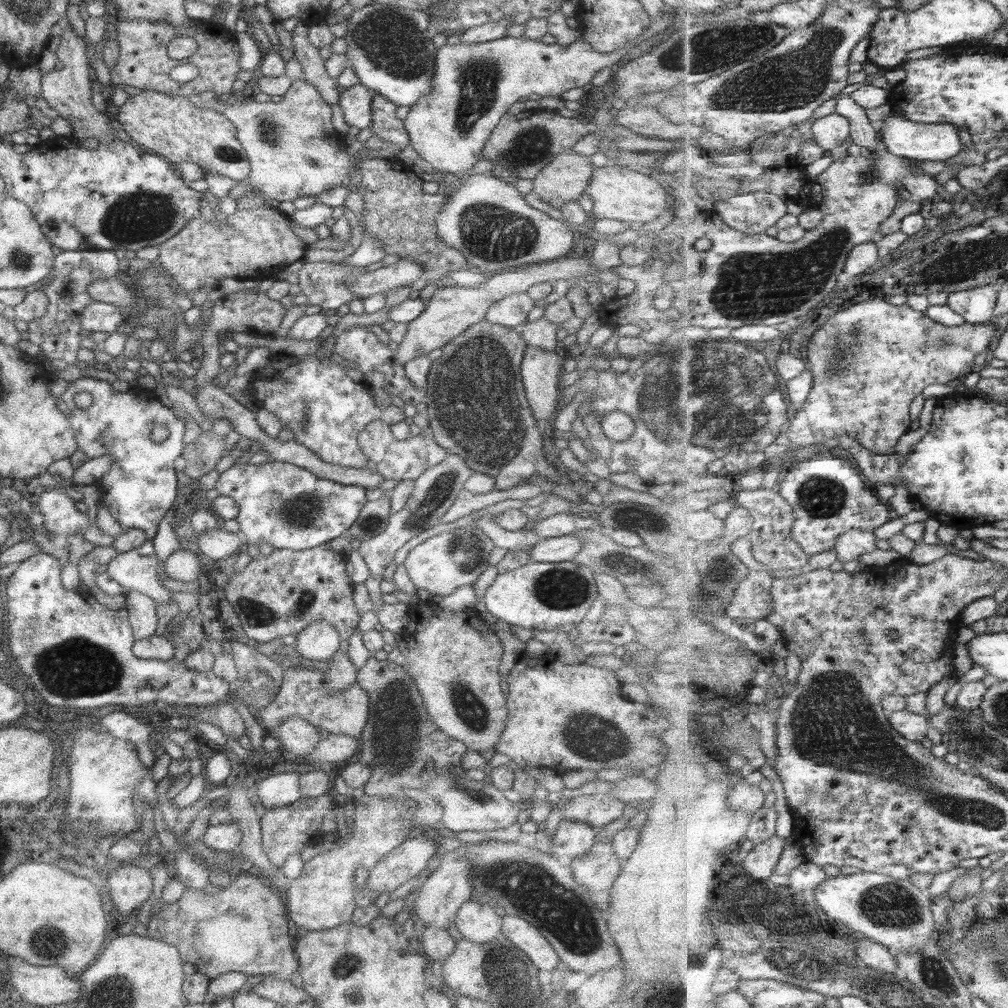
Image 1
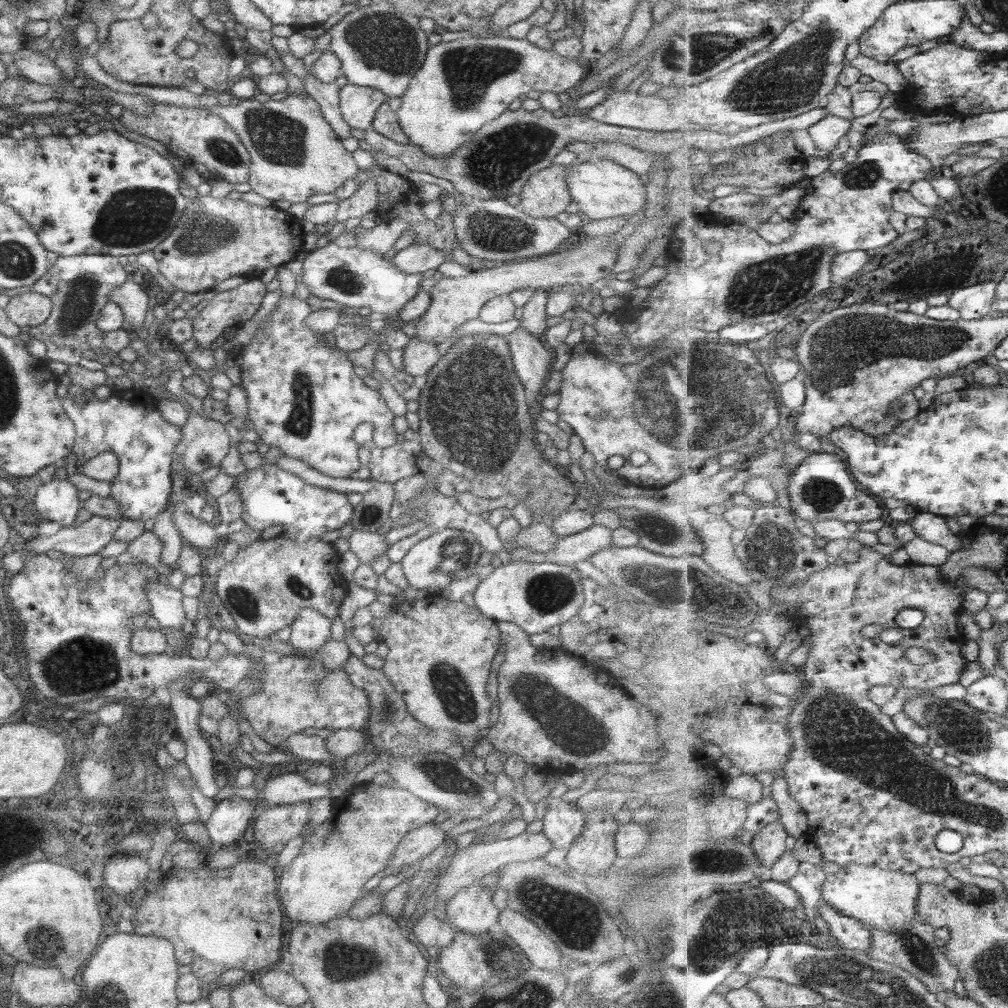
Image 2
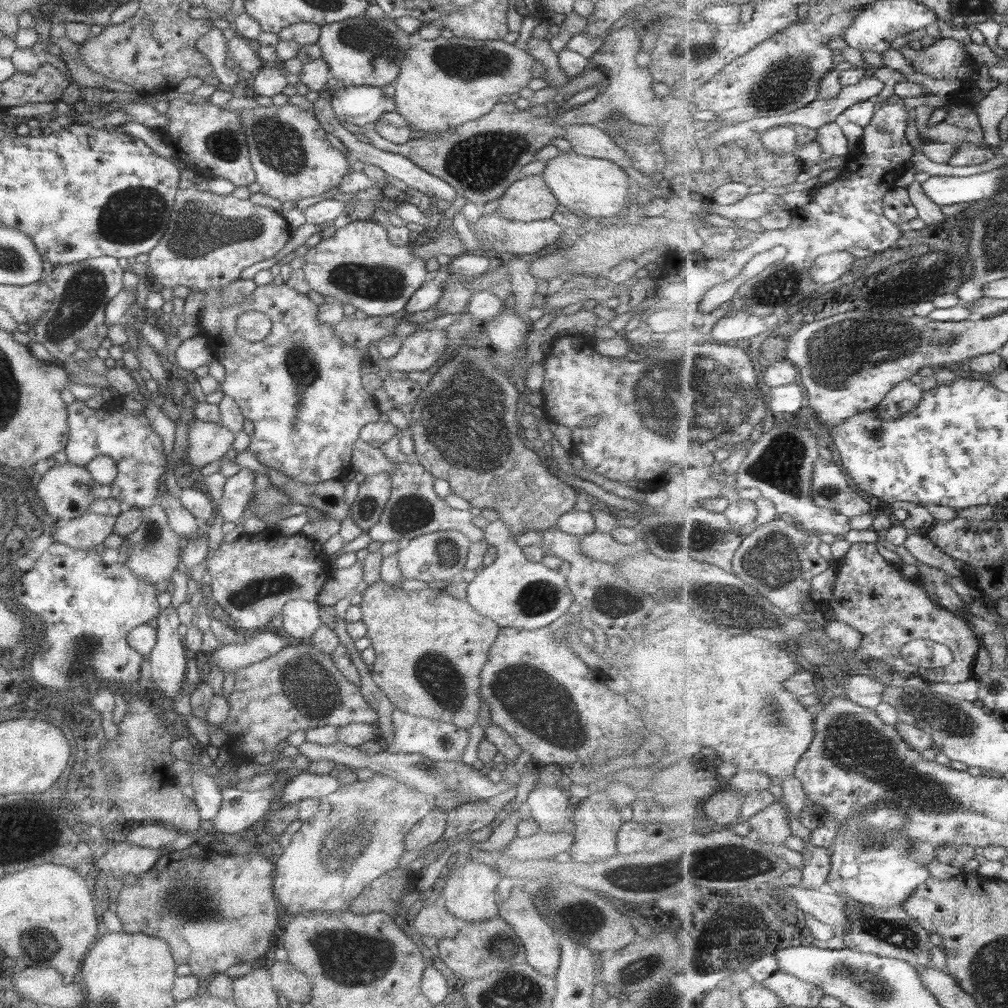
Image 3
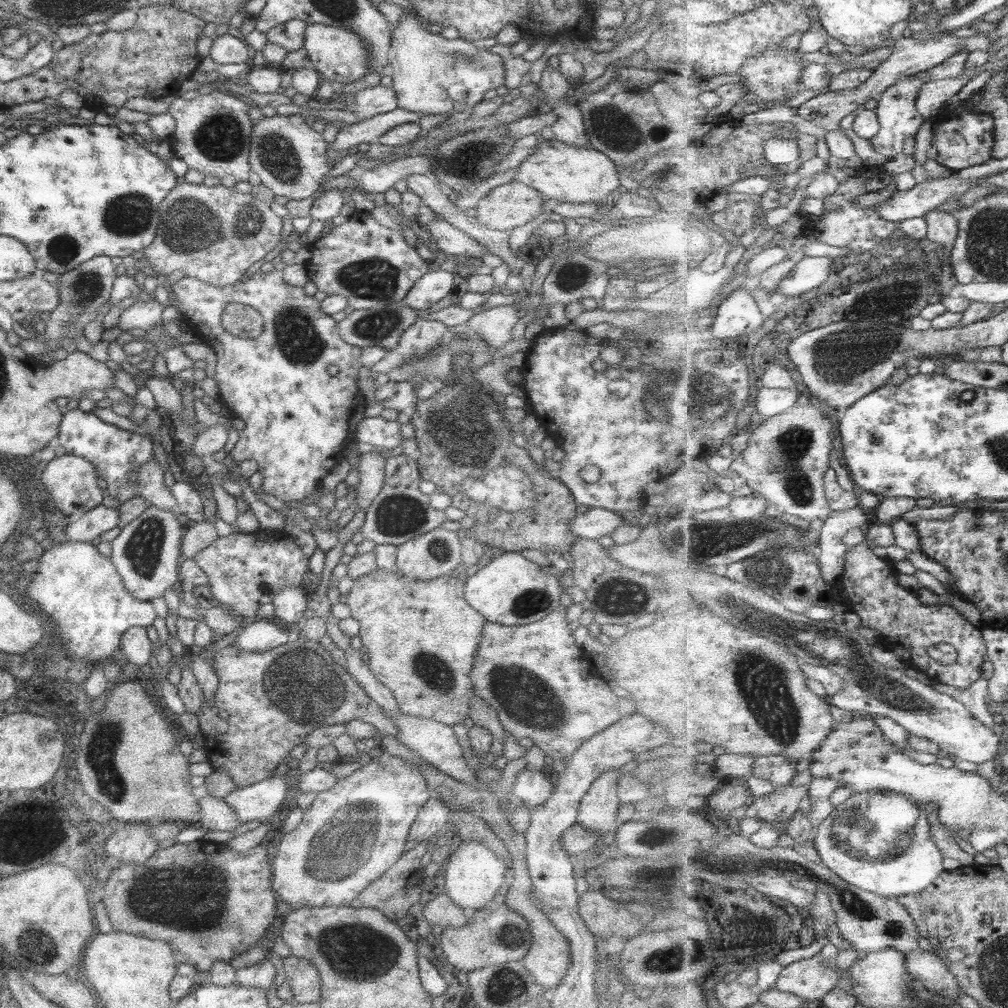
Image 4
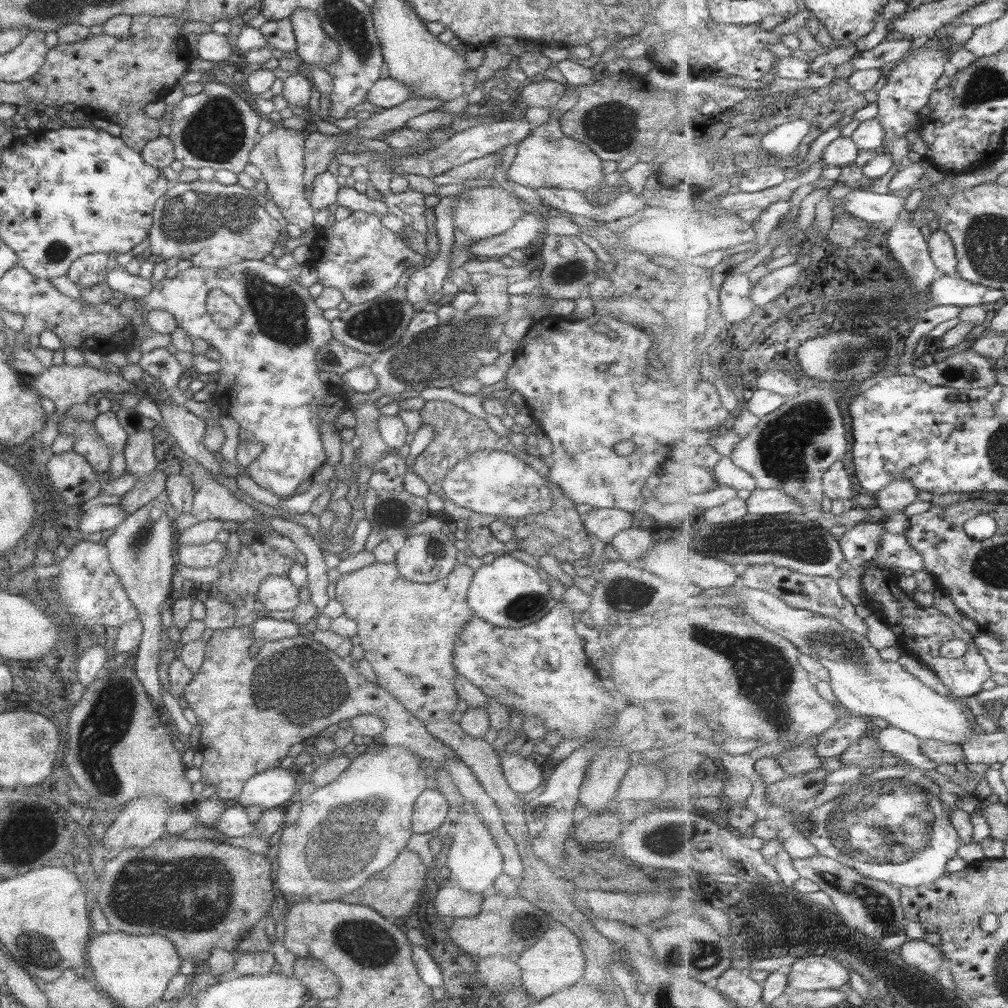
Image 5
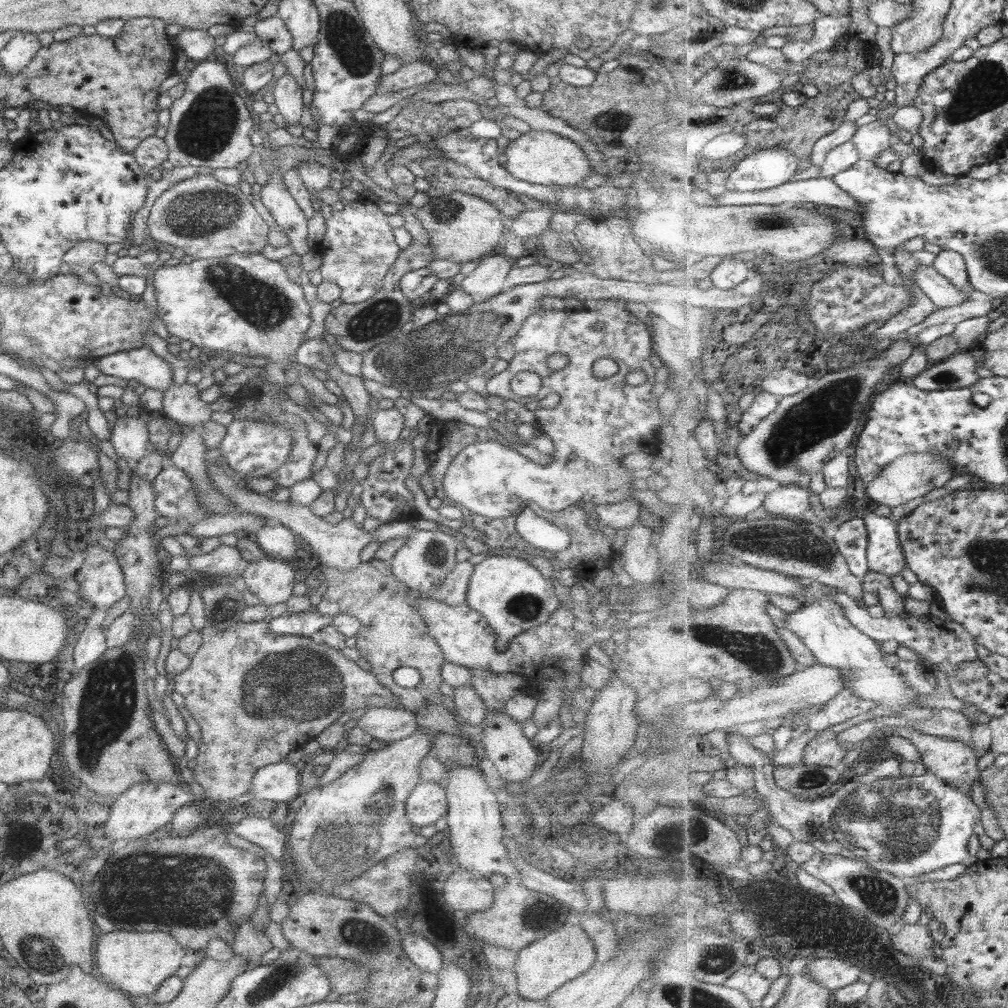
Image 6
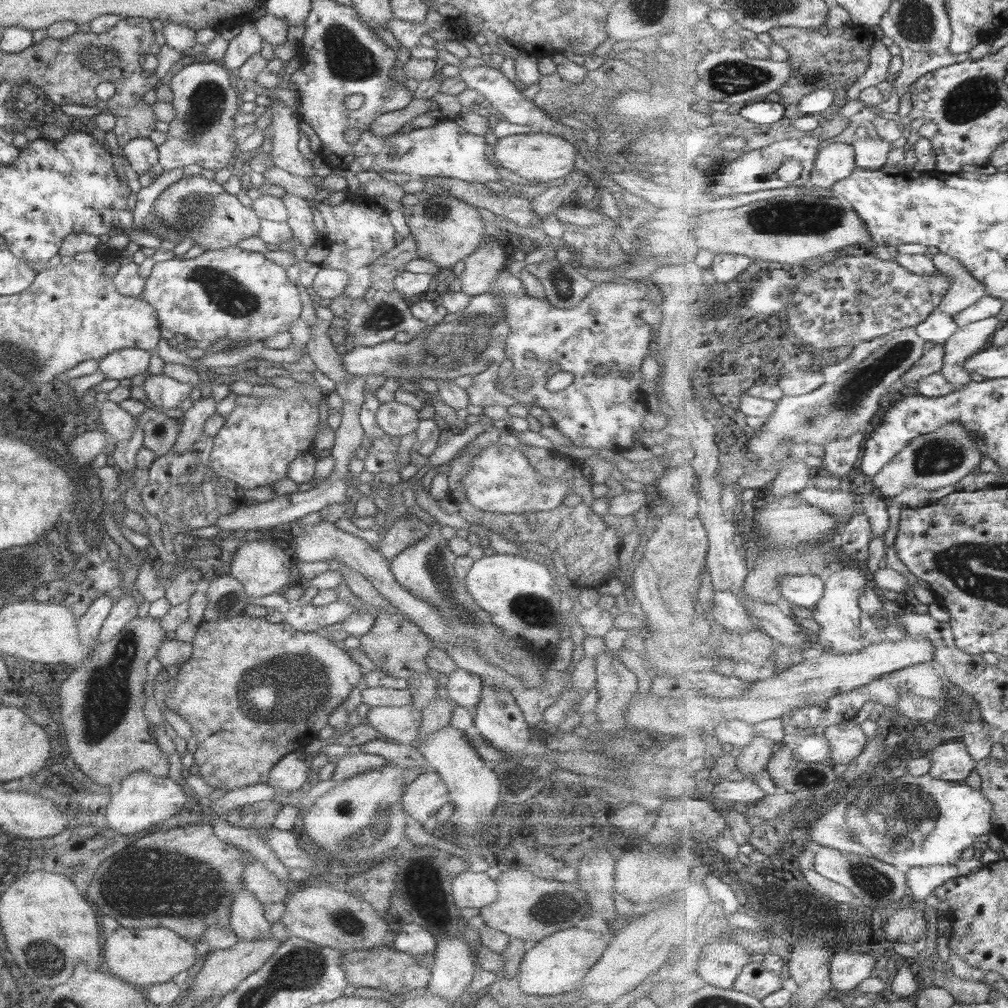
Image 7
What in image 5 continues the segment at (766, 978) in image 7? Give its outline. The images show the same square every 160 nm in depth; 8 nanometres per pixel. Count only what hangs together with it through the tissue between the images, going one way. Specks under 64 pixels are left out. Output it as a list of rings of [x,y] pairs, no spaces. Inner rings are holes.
[[[731,968],[723,972],[717,983],[717,990],[727,996],[736,1006],[750,1007],[762,1001],[764,984],[749,978],[750,968]]]

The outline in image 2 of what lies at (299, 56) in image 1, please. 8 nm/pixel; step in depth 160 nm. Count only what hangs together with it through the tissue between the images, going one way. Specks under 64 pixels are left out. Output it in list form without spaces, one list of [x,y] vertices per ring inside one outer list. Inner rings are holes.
[[[309,72],[302,83],[304,93],[318,104],[320,115],[331,125],[339,140],[349,137],[350,126],[341,118],[338,107],[337,85],[334,82],[321,82]]]

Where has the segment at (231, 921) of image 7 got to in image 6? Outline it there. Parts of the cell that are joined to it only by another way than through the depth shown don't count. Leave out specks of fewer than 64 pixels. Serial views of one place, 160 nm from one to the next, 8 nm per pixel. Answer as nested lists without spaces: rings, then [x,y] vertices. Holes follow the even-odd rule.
[[[243,921],[234,932],[234,941],[230,944],[233,955],[244,958],[246,968],[255,968],[261,962],[261,956],[272,946],[264,931],[257,931],[251,921]]]

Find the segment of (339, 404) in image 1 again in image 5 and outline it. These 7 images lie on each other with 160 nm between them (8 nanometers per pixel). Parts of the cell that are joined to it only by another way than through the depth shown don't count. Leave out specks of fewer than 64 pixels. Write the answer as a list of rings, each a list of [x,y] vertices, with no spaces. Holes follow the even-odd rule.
[[[242,260],[241,262],[230,264],[226,268],[220,268],[219,270],[191,266],[184,271],[179,271],[174,278],[168,279],[164,277],[157,285],[151,287],[151,290],[143,296],[143,298],[137,299],[136,304],[131,300],[129,300],[129,302],[123,301],[118,307],[119,314],[121,314],[123,318],[128,318],[128,314],[133,313],[136,305],[141,306],[141,308],[143,308],[142,312],[144,313],[149,312],[150,310],[164,310],[165,312],[168,312],[175,319],[176,325],[181,328],[183,332],[186,332],[189,338],[201,338],[201,340],[207,342],[209,347],[219,352],[218,363],[222,372],[219,372],[215,377],[217,388],[215,388],[215,392],[212,394],[211,399],[213,400],[213,403],[216,404],[216,409],[218,409],[221,414],[232,418],[237,423],[239,443],[251,441],[251,443],[259,443],[259,445],[263,447],[263,450],[259,452],[259,456],[255,457],[255,460],[251,461],[251,464],[248,464],[245,468],[249,478],[251,478],[259,488],[264,488],[271,492],[274,498],[286,499],[293,496],[295,492],[297,492],[299,483],[311,479],[311,474],[315,472],[315,468],[324,463],[325,454],[321,440],[319,439],[319,424],[322,422],[331,423],[331,421],[339,415],[339,412],[342,410],[339,403],[344,400],[345,396],[338,387],[325,384],[319,380],[320,370],[317,370],[313,358],[315,358],[316,352],[318,352],[322,346],[325,346],[326,342],[331,342],[334,338],[331,334],[330,322],[323,317],[322,310],[314,303],[314,300],[310,298],[307,289],[303,288],[295,279],[291,278],[288,271],[278,268],[276,265],[267,264],[262,260]],[[214,288],[218,288],[227,296],[230,296],[235,301],[235,304],[242,310],[241,318],[231,328],[219,328],[211,320],[211,317],[205,310],[204,304],[207,293]]]

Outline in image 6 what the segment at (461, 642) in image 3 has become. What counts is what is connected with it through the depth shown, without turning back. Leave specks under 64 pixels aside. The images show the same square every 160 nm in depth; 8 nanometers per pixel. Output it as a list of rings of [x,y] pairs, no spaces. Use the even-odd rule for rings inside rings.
[[[373,559],[359,563],[348,571],[321,566],[319,577],[327,583],[322,598],[334,602],[339,613],[359,621],[359,630],[354,634],[355,648],[359,656],[371,666],[370,673],[378,683],[397,696],[398,702],[405,710],[415,712],[423,707],[441,704],[442,695],[439,691],[439,684],[442,682],[439,667],[443,665],[443,655],[438,644],[428,635],[427,625],[412,607],[412,602],[426,597],[449,606],[464,604],[471,573],[472,565],[467,560],[456,562],[439,584],[437,592],[424,596],[400,583],[391,574],[389,562]],[[401,666],[415,668],[419,672],[420,681],[415,688],[401,688],[393,682],[391,675]]]

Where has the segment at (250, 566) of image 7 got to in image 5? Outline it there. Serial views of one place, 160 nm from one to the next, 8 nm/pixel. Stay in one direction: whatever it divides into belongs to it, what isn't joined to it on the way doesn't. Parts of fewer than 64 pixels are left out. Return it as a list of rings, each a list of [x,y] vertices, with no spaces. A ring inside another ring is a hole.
[[[268,576],[259,583],[258,591],[255,596],[265,607],[264,610],[293,610],[299,604],[298,588],[295,587],[286,576]]]

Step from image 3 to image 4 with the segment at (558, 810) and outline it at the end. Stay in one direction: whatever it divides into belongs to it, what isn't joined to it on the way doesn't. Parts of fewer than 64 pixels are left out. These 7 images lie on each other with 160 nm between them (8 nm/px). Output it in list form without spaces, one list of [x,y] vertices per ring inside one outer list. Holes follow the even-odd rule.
[[[521,769],[515,777],[509,794],[514,794],[528,809],[543,804],[551,796],[552,780],[543,770]]]

